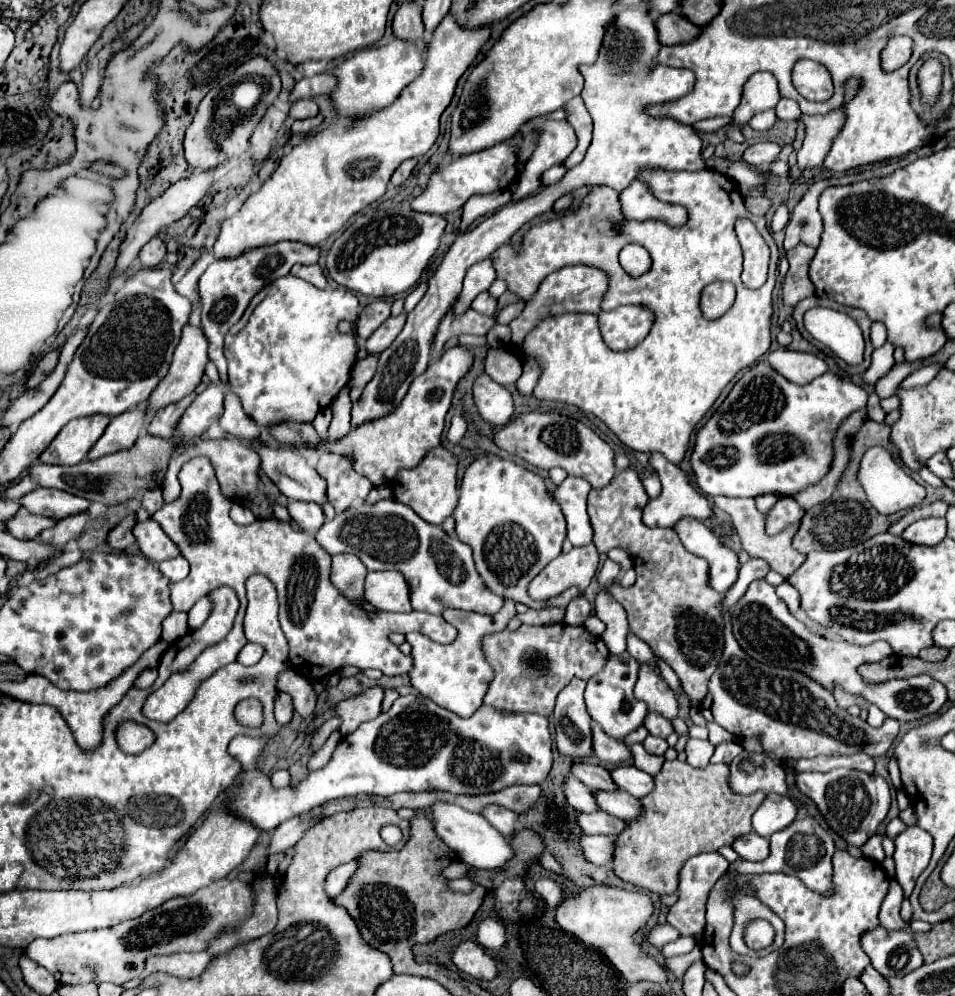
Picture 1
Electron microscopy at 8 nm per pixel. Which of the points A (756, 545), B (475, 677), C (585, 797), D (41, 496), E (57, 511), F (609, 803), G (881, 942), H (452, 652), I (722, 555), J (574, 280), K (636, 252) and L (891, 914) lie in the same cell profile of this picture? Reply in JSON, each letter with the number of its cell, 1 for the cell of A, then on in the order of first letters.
{"A":1,"B":2,"C":3,"D":4,"E":4,"F":5,"G":6,"H":2,"I":7,"J":8,"K":9,"L":10}

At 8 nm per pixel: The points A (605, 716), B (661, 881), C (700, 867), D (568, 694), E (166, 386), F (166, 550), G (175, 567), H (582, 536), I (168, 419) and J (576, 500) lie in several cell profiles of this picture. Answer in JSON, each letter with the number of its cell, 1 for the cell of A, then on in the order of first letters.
{"A":1,"B":2,"C":3,"D":4,"E":5,"F":6,"G":7,"H":8,"I":9,"J":8}

